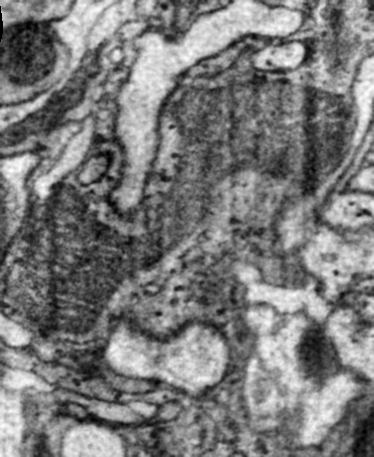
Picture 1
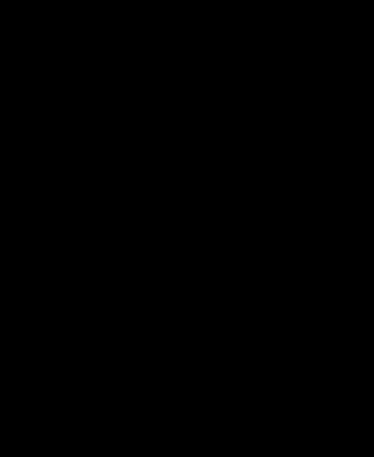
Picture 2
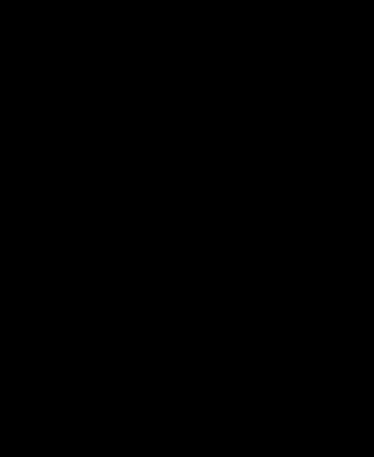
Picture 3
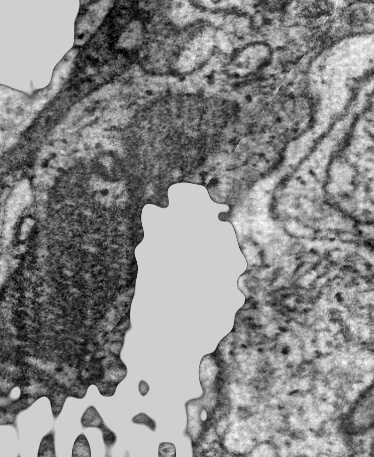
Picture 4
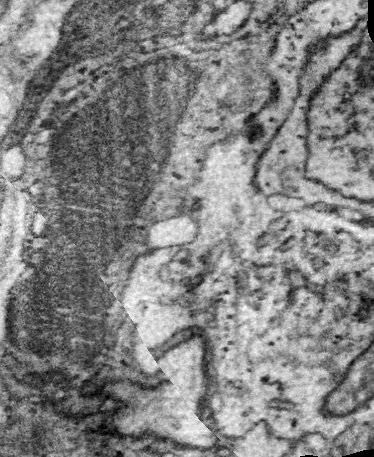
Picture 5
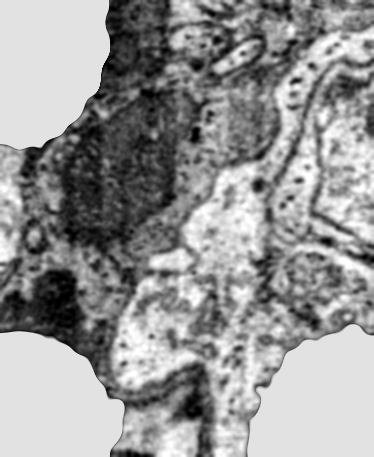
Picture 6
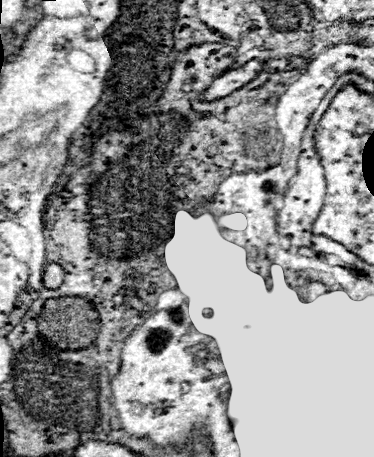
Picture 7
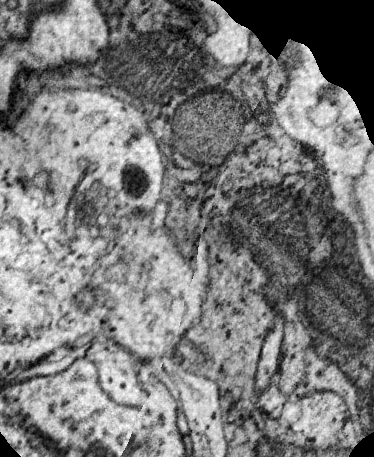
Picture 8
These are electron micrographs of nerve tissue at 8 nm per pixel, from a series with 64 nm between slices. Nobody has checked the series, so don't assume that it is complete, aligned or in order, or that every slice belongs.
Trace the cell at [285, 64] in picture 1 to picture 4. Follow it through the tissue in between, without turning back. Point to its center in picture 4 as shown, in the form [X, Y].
[246, 63]

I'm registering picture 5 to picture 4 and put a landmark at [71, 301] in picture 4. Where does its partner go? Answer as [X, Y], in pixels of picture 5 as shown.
[88, 289]

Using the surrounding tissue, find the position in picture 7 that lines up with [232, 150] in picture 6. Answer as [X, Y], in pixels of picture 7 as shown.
[240, 167]

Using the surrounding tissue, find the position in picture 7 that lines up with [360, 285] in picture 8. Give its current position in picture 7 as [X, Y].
[110, 93]

